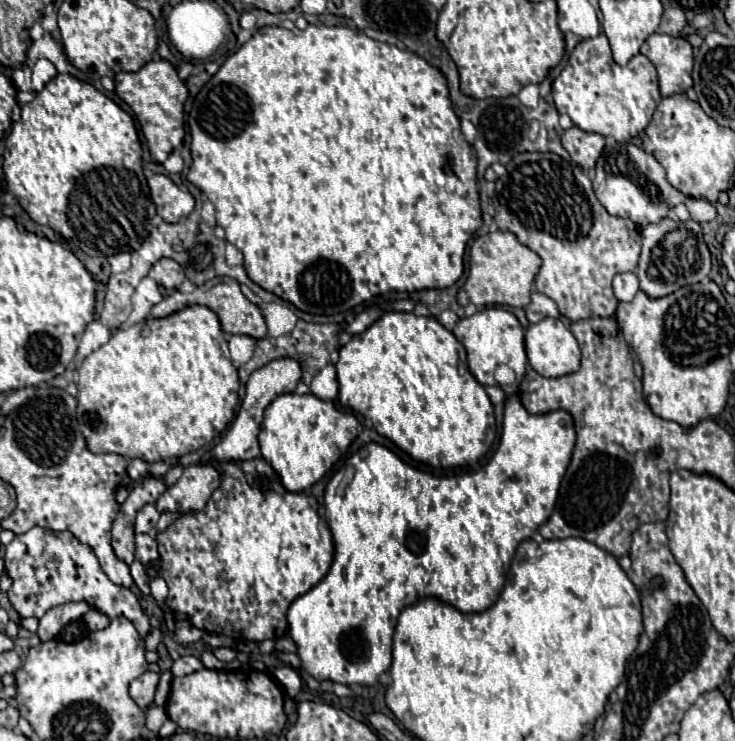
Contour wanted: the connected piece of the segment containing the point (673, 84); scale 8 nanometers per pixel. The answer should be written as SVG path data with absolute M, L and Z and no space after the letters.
M652 33L640 47L640 53L646 55L660 79L662 97L684 93L692 87L692 45L682 37L670 37Z

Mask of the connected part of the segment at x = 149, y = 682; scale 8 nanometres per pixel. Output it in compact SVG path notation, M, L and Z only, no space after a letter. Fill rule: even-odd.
M146 671L146 673L142 673L138 679L134 679L134 681L130 683L128 695L132 697L132 701L134 701L138 707L146 709L146 707L154 701L156 685L158 685L158 673Z

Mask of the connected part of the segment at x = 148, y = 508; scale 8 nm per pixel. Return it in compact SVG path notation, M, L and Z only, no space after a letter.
M144 505L136 515L136 533L150 533L160 519L160 513L154 505Z

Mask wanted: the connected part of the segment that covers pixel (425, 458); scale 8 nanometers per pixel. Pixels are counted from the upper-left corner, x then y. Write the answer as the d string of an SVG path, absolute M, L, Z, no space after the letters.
M384 313L380 319L376 319L364 333L360 335L354 335L346 345L340 347L338 351L338 361L336 361L336 373L338 373L338 385L340 385L340 391L338 391L338 401L342 407L348 407L356 413L362 413L366 419L372 421L374 429L392 439L402 451L406 451L408 455L412 455L416 461L420 463L426 463L426 465L432 465L432 467L460 467L460 465L472 465L476 463L478 459L482 459L488 449L492 447L490 443L490 431L494 427L494 407L484 391L484 387L474 379L474 375L468 371L468 363L466 363L466 351L464 347L458 343L458 339L446 329L442 327L434 317L418 317L414 313Z

